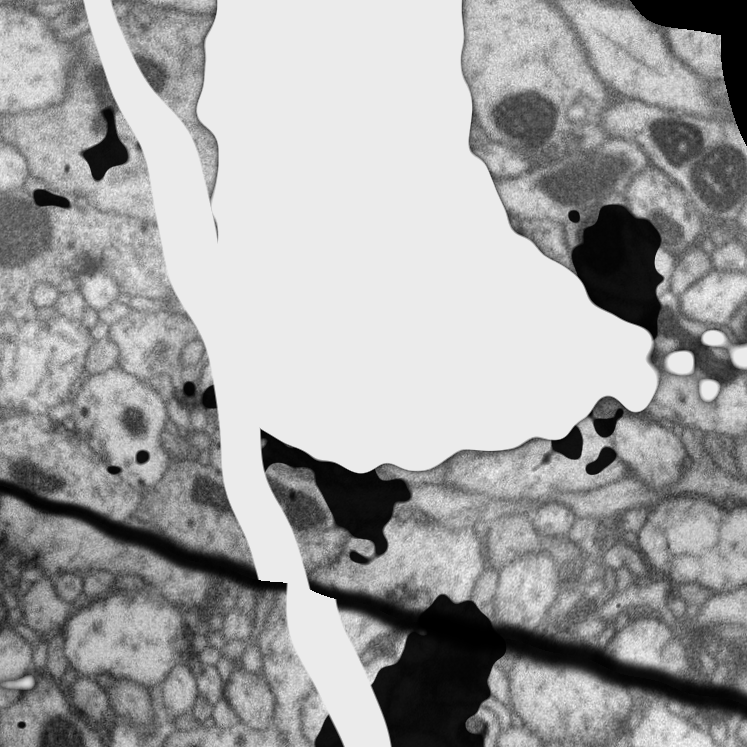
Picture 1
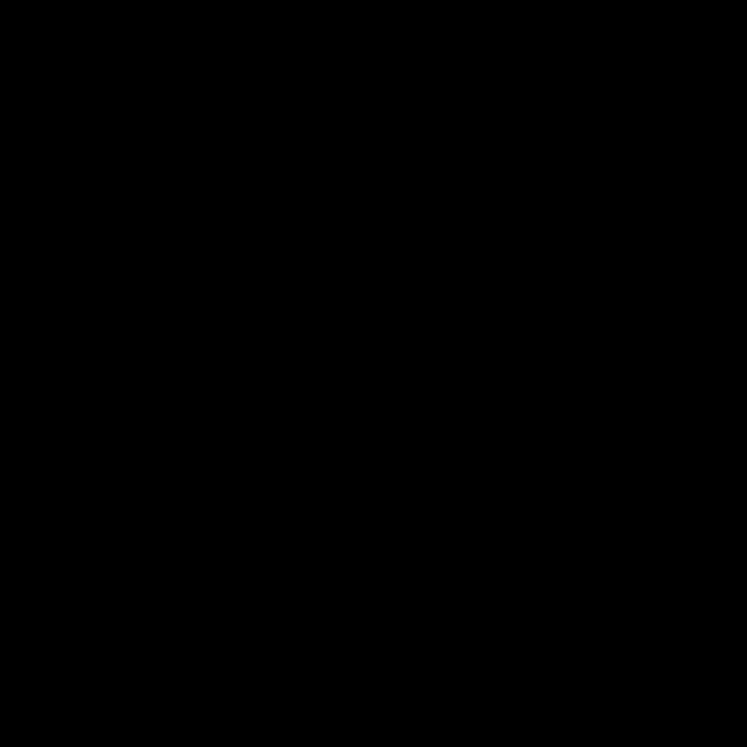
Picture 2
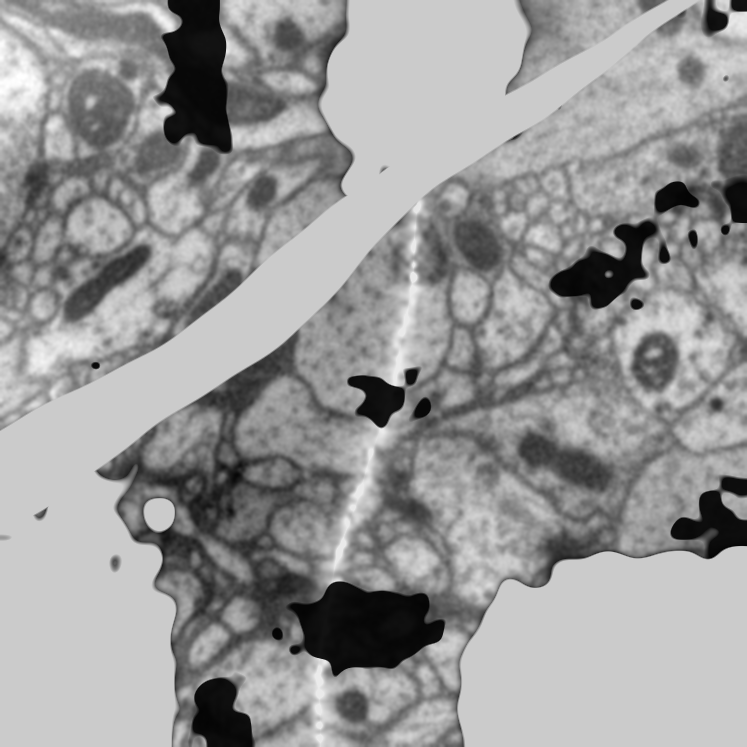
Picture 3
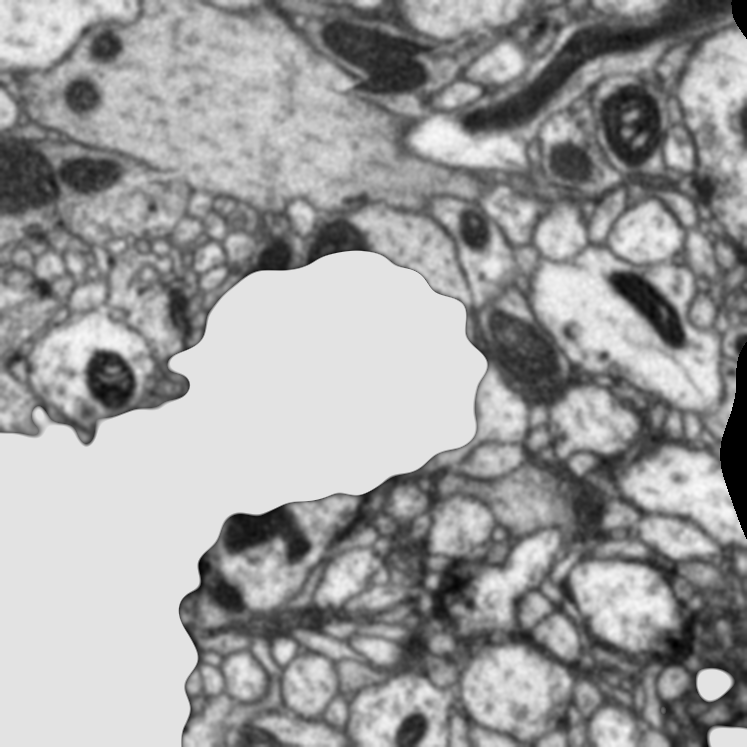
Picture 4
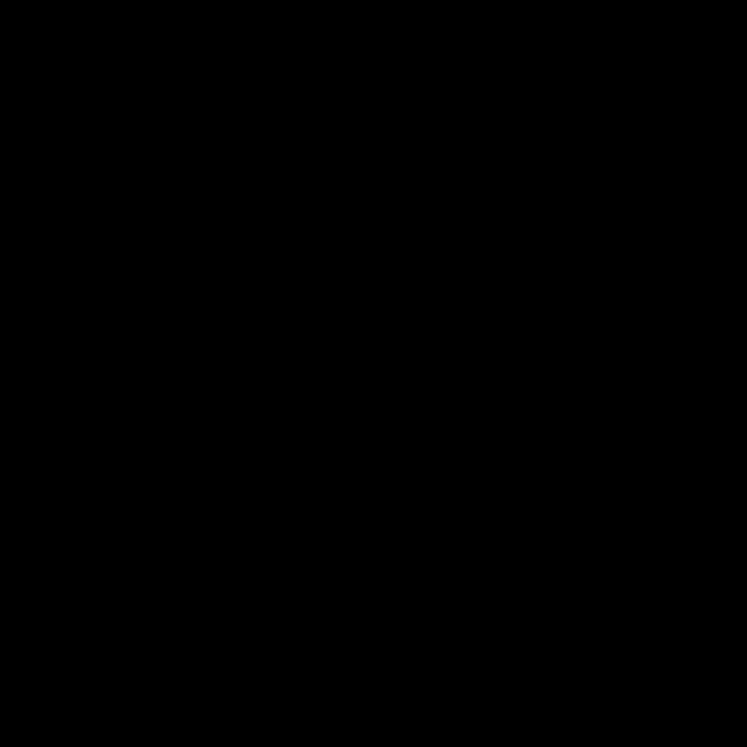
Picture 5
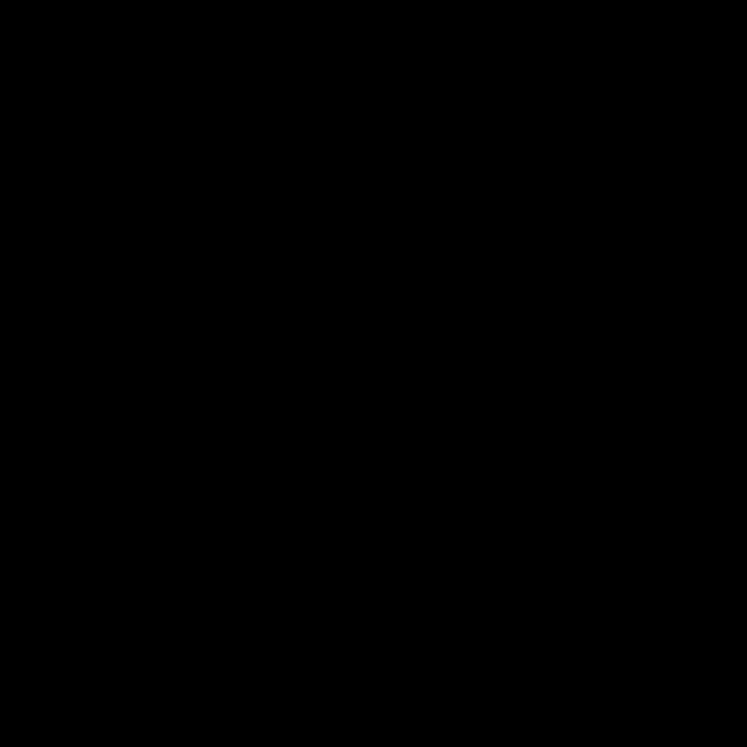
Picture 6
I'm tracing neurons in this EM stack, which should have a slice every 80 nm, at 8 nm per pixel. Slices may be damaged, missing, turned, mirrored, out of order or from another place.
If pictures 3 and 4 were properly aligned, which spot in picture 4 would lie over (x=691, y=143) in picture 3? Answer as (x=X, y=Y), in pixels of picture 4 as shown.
(x=83, y=163)

